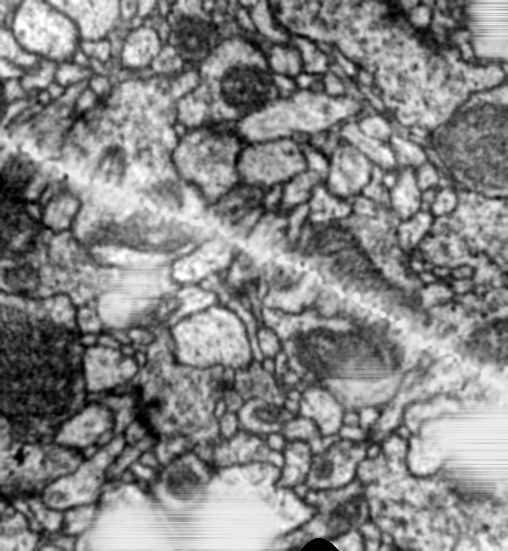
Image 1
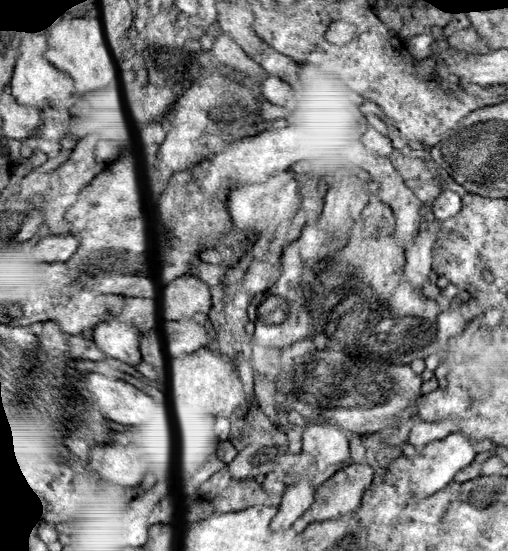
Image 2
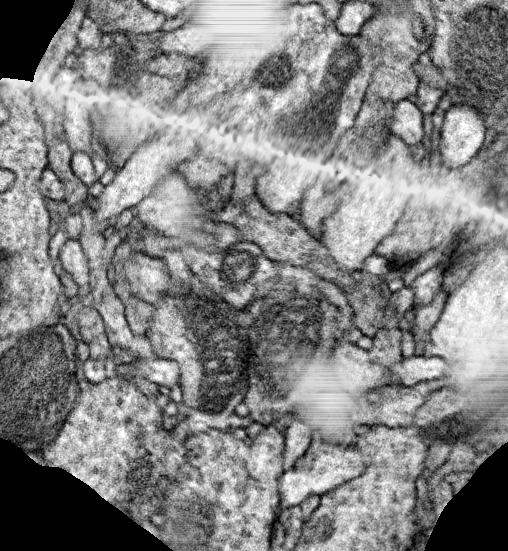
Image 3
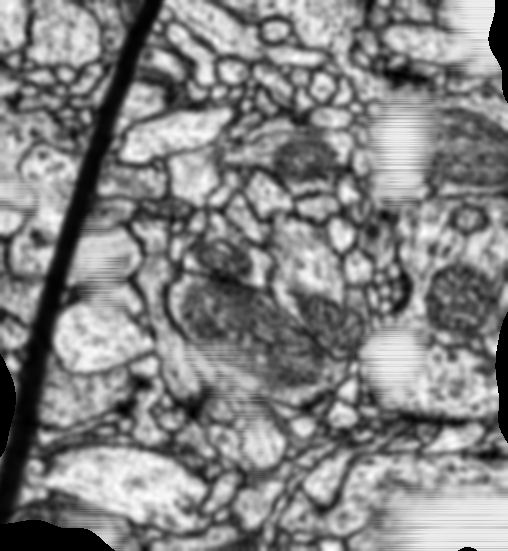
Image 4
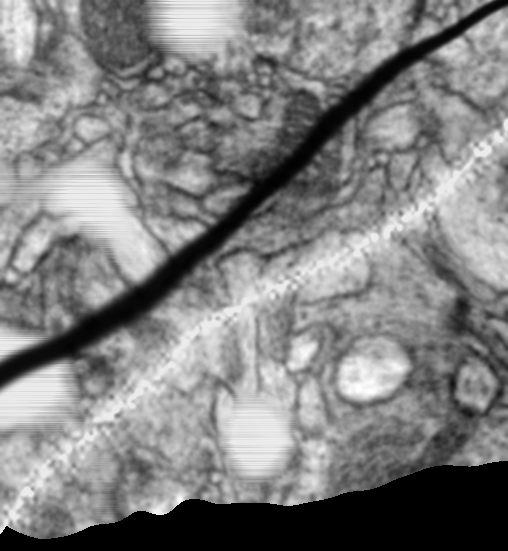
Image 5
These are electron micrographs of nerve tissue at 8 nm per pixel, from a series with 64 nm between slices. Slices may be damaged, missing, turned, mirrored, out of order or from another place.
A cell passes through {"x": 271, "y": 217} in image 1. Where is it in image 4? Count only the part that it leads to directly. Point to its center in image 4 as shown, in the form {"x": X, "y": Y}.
{"x": 180, "y": 243}

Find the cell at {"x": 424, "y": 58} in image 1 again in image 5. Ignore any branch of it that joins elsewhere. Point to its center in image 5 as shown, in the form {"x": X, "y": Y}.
{"x": 20, "y": 125}

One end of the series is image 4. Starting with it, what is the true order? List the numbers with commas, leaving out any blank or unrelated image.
4, 5, 3, 2, 1

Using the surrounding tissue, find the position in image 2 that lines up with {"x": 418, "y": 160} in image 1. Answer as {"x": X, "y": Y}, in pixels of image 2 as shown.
{"x": 419, "y": 171}

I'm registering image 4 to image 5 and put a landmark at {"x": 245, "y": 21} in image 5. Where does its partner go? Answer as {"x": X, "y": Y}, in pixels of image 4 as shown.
{"x": 446, "y": 271}

